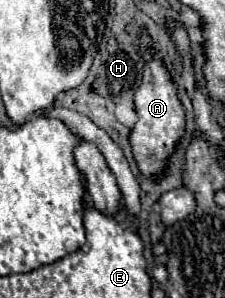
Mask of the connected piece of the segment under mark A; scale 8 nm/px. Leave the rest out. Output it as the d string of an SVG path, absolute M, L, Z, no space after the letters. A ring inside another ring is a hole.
M155 54L145 58L143 80L135 92L135 112L137 112L137 122L129 134L133 156L137 160L139 170L145 176L159 176L177 140L185 134L185 108L179 102L177 88L171 74L167 72L163 60Z

